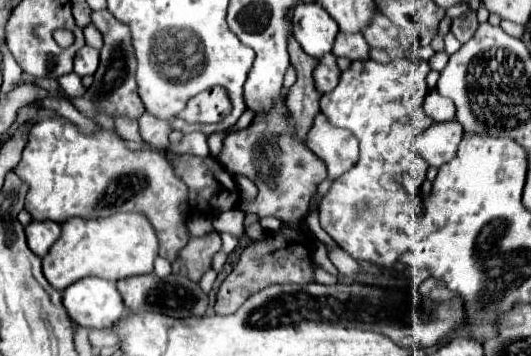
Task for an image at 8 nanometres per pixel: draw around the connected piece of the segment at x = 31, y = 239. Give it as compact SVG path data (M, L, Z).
M34 220L26 226L28 246L40 258L52 248L52 244L58 240L58 236L60 236L60 224L50 222L50 220L44 220L44 222Z

